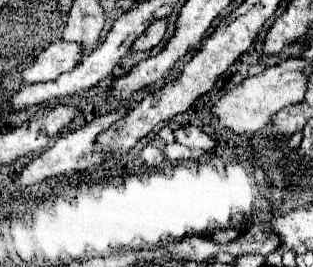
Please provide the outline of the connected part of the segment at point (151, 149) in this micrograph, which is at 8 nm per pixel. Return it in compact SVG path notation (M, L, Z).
M146 145L142 151L140 151L140 157L146 161L146 165L150 167L158 167L162 161L164 161L164 153L154 147L154 145Z

